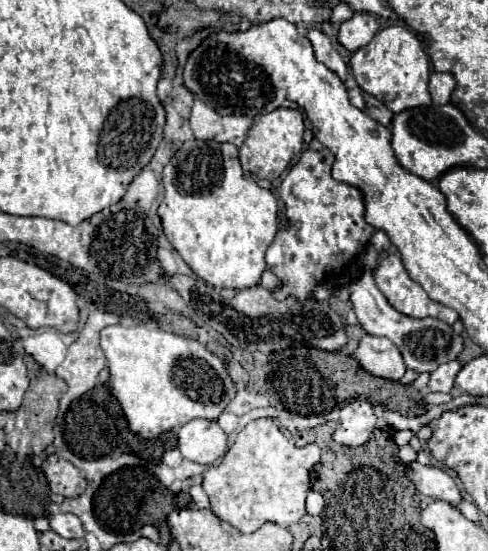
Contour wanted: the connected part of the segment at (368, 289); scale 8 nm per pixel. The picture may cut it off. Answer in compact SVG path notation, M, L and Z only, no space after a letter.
M365 270L357 280L349 284L349 302L353 304L353 312L357 314L357 322L363 326L363 330L371 336L385 336L389 338L403 354L403 360L407 368L415 372L433 372L439 364L455 360L459 352L463 350L463 338L453 332L451 326L437 318L409 318L401 312L397 312L385 296L379 292L379 288L373 282L371 270Z

